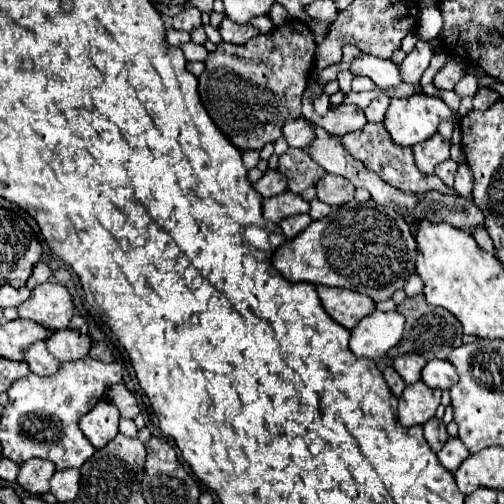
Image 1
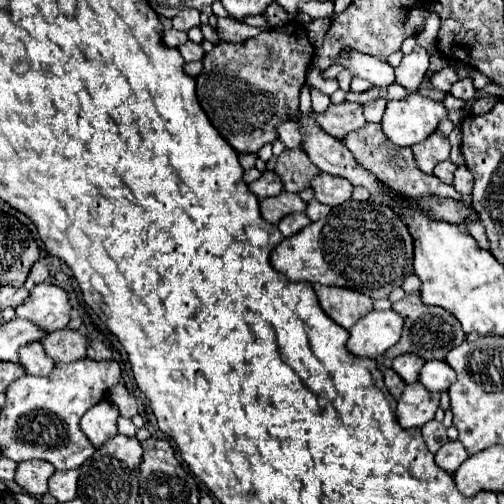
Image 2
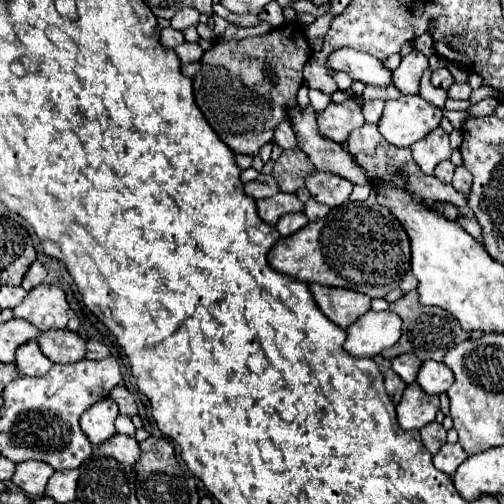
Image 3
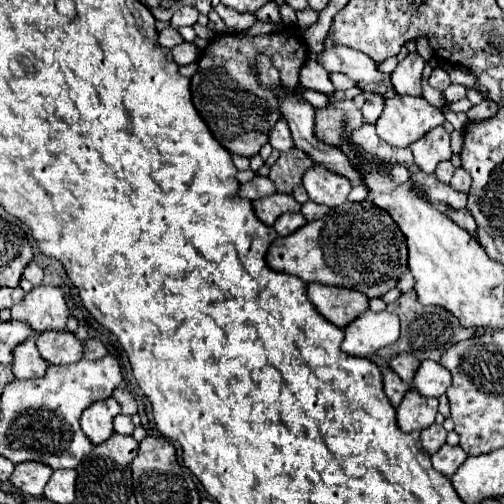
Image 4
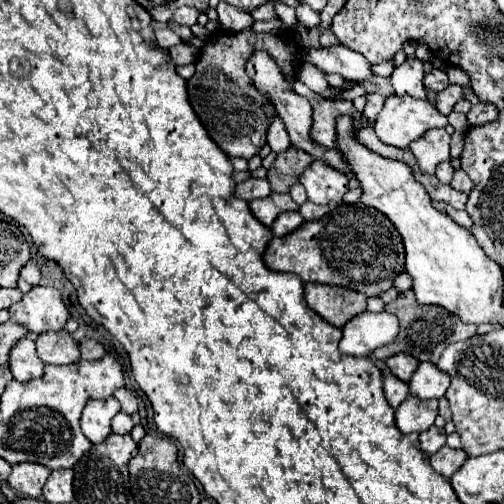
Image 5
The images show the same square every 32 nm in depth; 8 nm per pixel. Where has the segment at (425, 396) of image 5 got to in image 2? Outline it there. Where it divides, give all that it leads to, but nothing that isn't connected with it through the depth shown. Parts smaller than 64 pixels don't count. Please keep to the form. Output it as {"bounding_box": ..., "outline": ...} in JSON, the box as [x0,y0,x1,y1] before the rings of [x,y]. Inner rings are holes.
{"bounding_box":[418,360,456,392],"outline":[[[430,360],[420,370],[420,380],[418,382],[422,382],[422,386],[428,392],[444,392],[456,382],[456,372],[446,362]]]}

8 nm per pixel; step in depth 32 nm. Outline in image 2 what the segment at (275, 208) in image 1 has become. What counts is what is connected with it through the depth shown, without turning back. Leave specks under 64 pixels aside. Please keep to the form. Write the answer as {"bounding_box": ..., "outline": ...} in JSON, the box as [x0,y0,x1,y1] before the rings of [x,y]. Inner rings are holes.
{"bounding_box":[258,192,306,224],"outline":[[[280,192],[278,196],[272,198],[262,198],[258,204],[262,218],[270,224],[278,224],[280,218],[284,218],[286,214],[306,210],[306,202],[302,202],[298,194],[288,194],[288,192]]]}

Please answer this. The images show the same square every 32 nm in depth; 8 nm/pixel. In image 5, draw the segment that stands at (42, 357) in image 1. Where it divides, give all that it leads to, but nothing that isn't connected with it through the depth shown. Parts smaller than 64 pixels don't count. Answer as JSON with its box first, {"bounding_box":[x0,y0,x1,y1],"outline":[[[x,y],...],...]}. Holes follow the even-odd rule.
{"bounding_box":[8,336,44,382],"outline":[[[24,336],[24,340],[16,342],[16,346],[10,352],[8,366],[14,380],[18,382],[28,382],[44,374],[44,362],[36,356],[36,346],[32,336]]]}

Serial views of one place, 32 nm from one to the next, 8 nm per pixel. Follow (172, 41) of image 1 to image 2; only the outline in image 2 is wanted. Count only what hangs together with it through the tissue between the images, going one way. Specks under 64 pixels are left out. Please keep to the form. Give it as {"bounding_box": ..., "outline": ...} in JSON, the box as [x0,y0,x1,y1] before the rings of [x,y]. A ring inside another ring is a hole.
{"bounding_box":[162,28,188,48],"outline":[[[174,28],[164,30],[162,40],[164,40],[164,44],[166,44],[166,46],[170,46],[170,48],[178,48],[178,46],[182,46],[184,42],[188,42],[186,34],[184,34],[184,32],[180,32],[180,30],[174,30]]]}

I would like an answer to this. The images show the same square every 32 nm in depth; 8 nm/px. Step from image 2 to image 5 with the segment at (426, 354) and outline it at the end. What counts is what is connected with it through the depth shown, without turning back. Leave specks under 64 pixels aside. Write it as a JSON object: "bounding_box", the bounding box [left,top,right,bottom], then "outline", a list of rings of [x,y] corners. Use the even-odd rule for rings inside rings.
{"bounding_box":[372,290,476,364],"outline":[[[412,290],[402,292],[394,302],[386,304],[384,310],[394,314],[400,320],[400,332],[398,332],[398,336],[396,336],[396,340],[392,344],[380,346],[380,348],[376,348],[376,352],[372,352],[378,360],[386,360],[386,358],[390,358],[390,356],[394,356],[398,352],[408,352],[408,354],[416,356],[416,360],[420,360],[420,362],[432,362],[434,364],[440,358],[442,350],[448,348],[452,342],[466,340],[466,338],[476,334],[474,324],[460,322],[458,316],[452,316],[446,308],[418,304]]]}

